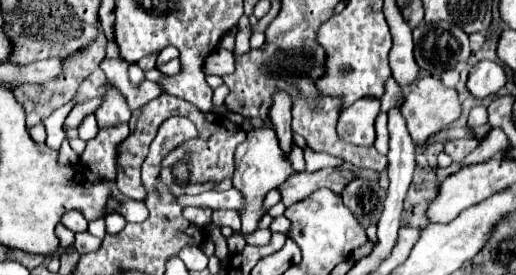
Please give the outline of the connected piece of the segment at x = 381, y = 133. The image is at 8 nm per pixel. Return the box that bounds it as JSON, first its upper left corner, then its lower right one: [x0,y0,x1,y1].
[374,112,388,154]

